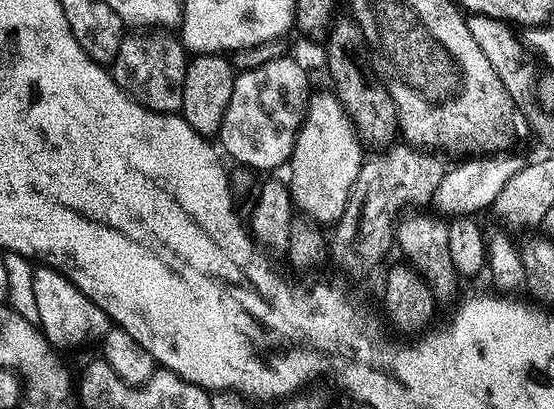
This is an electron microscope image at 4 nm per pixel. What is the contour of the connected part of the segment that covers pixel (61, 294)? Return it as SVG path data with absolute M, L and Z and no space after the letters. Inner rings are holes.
M37 266L32 269L33 274L33 302L32 311L37 311L35 315L36 323L39 325L42 334L49 340L50 344L58 350L64 348L81 348L84 344L96 345L107 334L107 330L111 327L111 321L108 314L95 306L95 302L91 302L91 298L87 298L87 294L83 294L83 290L79 290L62 272L56 272L55 269L48 266Z

